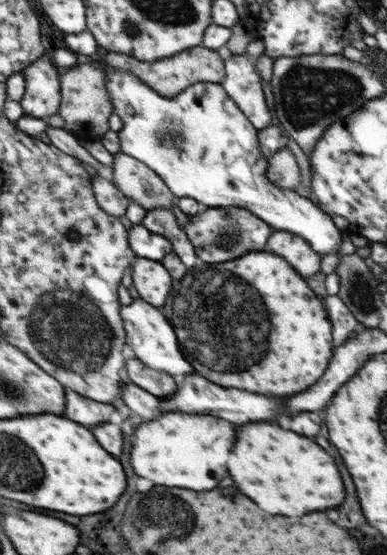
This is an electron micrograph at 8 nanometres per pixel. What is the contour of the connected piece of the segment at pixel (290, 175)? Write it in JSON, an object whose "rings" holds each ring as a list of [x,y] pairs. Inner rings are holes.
{"rings":[[[286,147],[278,148],[274,154],[271,154],[267,161],[269,162],[268,180],[274,185],[285,189],[298,188],[300,186],[300,168],[296,163],[296,158]]]}

